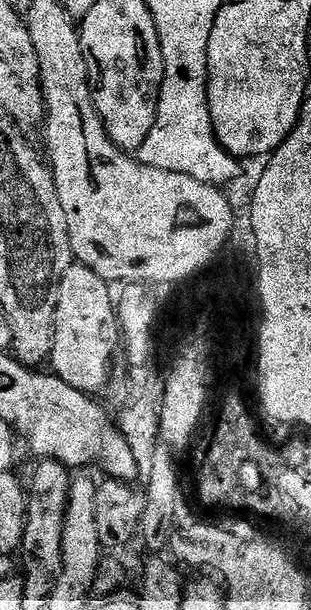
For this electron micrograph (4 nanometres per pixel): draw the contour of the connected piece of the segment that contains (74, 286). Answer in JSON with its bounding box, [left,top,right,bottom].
[50,262,122,394]

